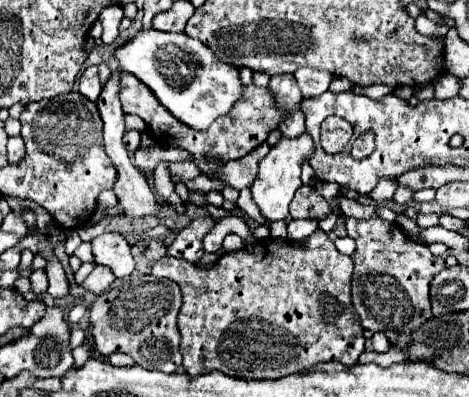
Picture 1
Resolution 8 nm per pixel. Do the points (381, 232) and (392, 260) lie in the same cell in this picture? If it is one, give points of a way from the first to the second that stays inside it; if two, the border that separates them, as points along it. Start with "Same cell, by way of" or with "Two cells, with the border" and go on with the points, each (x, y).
Same cell, by way of (387, 247)

